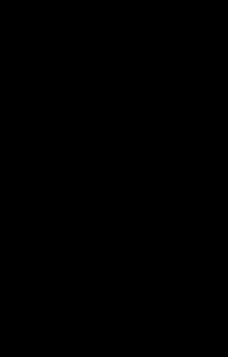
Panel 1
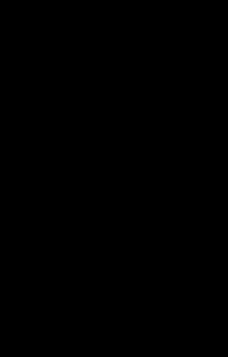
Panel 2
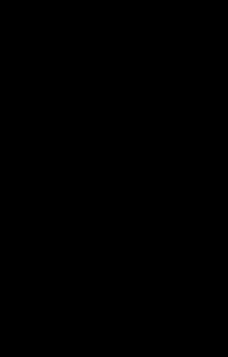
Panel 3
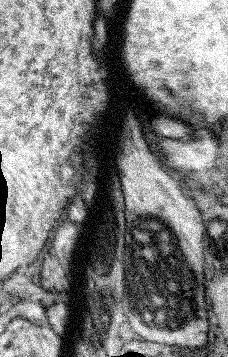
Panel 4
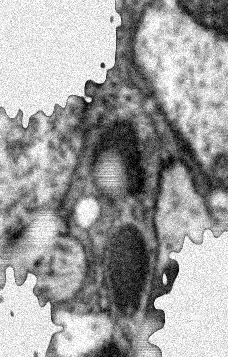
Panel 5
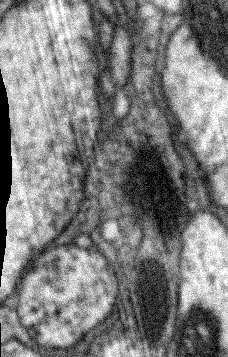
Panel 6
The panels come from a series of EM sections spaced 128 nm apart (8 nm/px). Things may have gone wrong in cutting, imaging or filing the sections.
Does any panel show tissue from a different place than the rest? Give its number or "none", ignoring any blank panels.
none

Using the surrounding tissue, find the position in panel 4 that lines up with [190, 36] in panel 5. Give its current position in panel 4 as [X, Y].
[143, 1]

